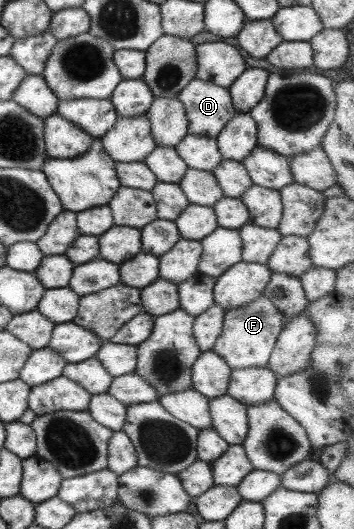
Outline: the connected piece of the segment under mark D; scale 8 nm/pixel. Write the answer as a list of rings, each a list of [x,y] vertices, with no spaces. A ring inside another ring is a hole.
[[[191,79],[177,94],[187,117],[187,135],[215,138],[237,112],[226,88],[212,82]]]

